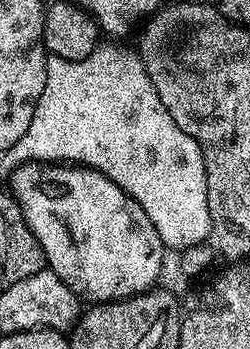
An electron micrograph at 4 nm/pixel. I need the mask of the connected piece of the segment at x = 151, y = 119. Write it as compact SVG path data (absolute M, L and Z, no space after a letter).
M122 44L114 45L118 46L98 45L92 53L84 56L84 60L64 60L53 56L47 57L44 92L40 92L40 100L34 109L32 124L28 124L28 132L24 132L24 136L20 136L18 146L22 148L26 146L24 158L28 162L81 164L83 166L91 166L94 170L99 170L100 173L108 175L125 194L136 200L136 204L140 204L140 208L144 208L144 212L148 212L148 220L152 220L152 228L156 228L163 247L182 246L181 248L189 248L205 243L207 241L205 238L209 236L210 230L212 234L212 223L210 220L210 209L208 208L206 165L204 164L202 150L199 148L197 140L192 136L188 136L188 132L181 130L176 124L176 120L172 120L172 116L168 116L168 108L164 108L164 104L160 104L160 96L156 96L156 88L152 88L152 80L148 76L146 66L142 63L141 57L133 49L130 49L131 51L125 50Z

